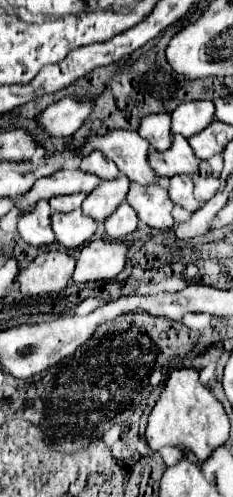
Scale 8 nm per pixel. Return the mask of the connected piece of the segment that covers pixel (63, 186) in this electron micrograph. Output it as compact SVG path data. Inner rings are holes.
M60 169L44 179L38 179L32 189L16 201L18 213L28 213L36 207L40 199L52 199L58 195L72 195L72 193L90 193L100 183L100 177L92 177L80 169Z

